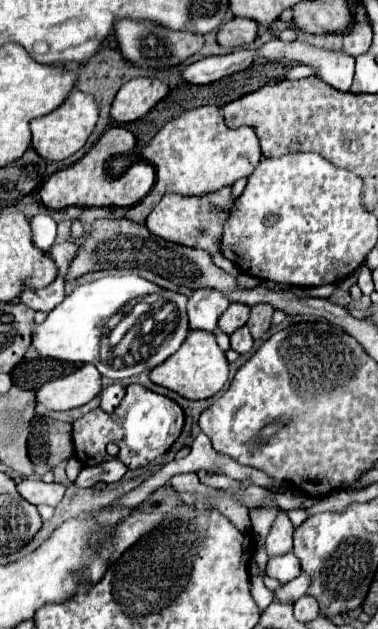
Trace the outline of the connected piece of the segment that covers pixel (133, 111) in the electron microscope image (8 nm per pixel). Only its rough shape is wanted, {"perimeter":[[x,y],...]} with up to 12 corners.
{"perimeter":[[135,78],[121,86],[111,106],[119,124],[143,118],[169,88]]}

